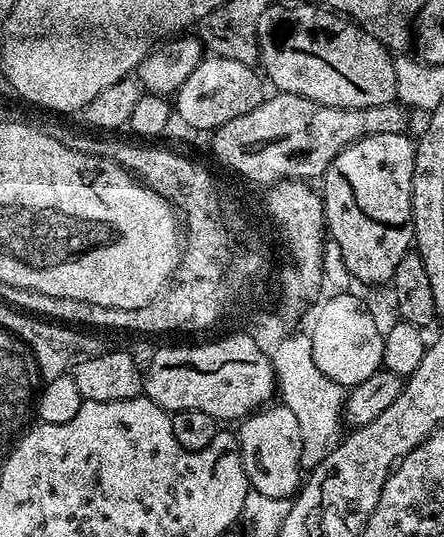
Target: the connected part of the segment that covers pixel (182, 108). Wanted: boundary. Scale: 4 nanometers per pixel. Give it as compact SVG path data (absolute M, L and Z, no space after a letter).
M209 54L191 72L174 93L174 113L183 123L195 130L214 132L221 125L255 109L265 99L267 90L262 75L252 65L237 62L226 56Z

